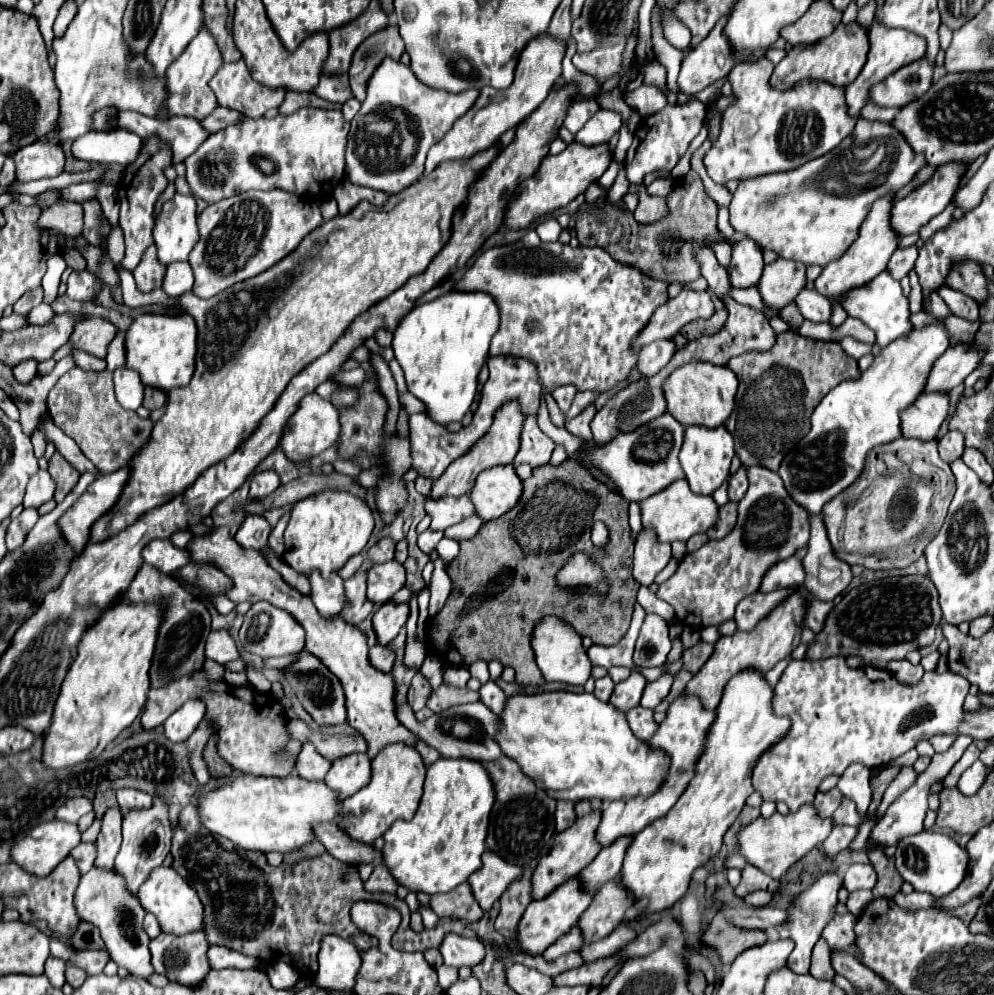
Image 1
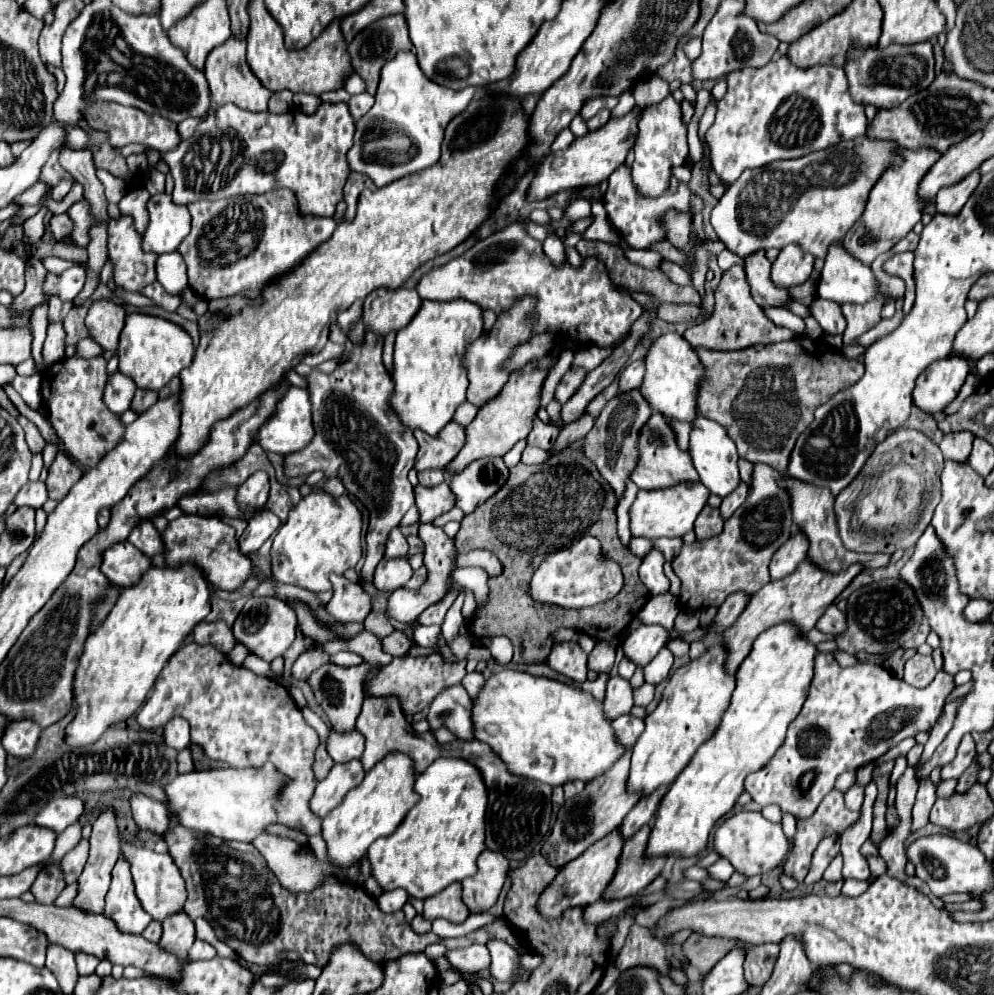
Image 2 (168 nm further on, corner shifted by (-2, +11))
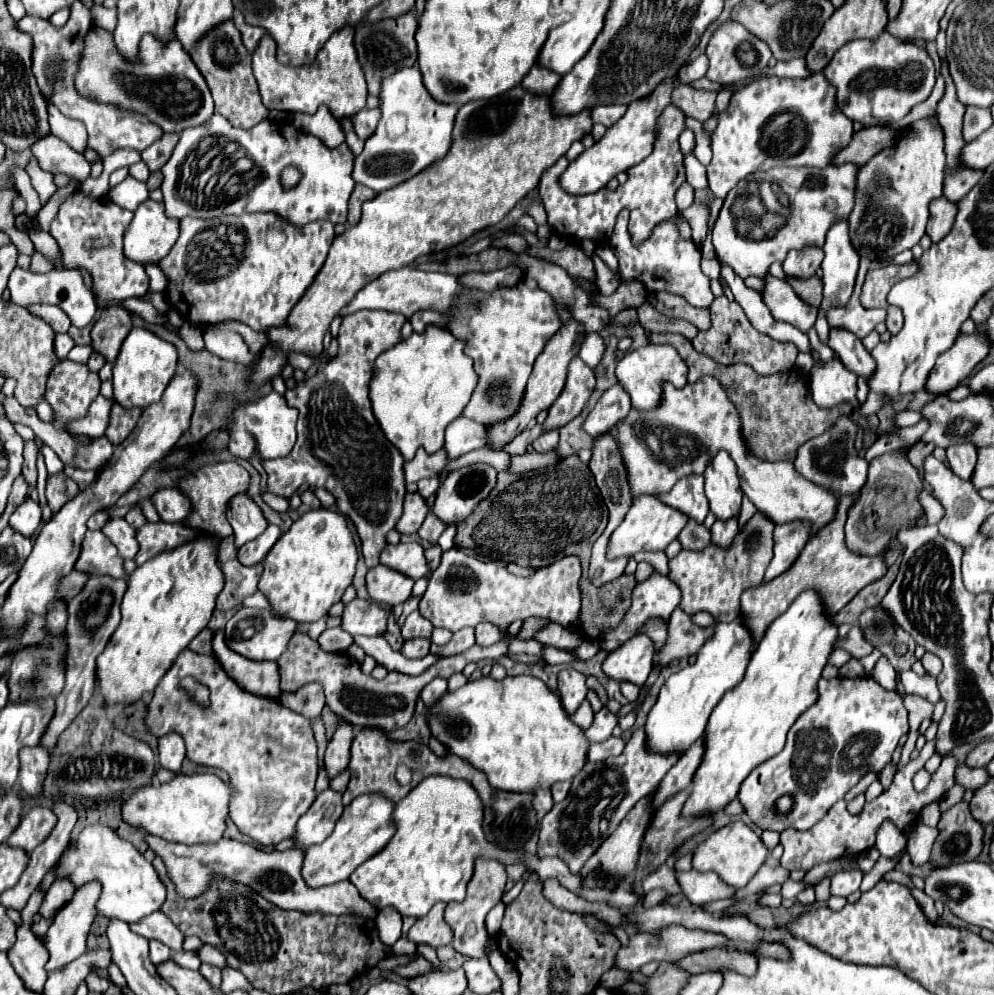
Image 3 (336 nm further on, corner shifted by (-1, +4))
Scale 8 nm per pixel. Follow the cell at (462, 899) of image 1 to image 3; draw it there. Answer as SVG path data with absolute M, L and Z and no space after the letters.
M435 906L427 918L419 918L407 934L407 938L415 944L427 944L431 948L441 948L451 944L451 928L443 922L443 910L445 906Z

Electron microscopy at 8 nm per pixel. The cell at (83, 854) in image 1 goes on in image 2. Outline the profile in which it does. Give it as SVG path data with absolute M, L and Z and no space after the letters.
M82 839L72 851L68 851L64 855L60 867L64 867L64 879L66 879L66 883L78 881L84 865L86 865L86 859L88 859L88 849L90 849L88 839Z

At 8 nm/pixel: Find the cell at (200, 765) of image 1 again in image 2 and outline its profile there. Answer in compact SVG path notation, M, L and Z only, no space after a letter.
M186 747L186 749L182 749L182 751L178 753L178 771L180 771L180 773L190 773L190 771L194 771L194 761L192 761L192 751L190 751L190 747Z

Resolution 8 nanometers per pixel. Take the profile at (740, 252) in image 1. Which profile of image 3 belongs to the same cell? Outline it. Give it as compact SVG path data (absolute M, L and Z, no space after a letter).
M767 276L767 286L763 292L763 302L769 306L771 314L777 320L789 322L791 326L799 328L803 334L807 334L817 320L817 308L807 306L803 300L797 298L797 294L787 286L785 280Z

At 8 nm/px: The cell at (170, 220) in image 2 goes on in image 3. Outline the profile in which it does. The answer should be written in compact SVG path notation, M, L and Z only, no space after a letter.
M147 198L135 210L123 234L123 254L139 264L155 264L165 258L179 238L179 220L165 214L163 202Z

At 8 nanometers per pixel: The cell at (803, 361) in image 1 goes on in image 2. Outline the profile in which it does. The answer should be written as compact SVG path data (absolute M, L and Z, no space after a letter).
M796 335L794 339L782 341L782 343L752 345L752 347L738 349L738 351L708 351L708 349L696 349L696 351L700 351L700 359L704 359L704 365L708 367L708 379L704 379L704 383L700 385L700 415L702 415L702 417L708 417L708 419L712 419L712 421L718 421L720 425L726 427L728 435L732 437L732 441L734 441L736 447L738 447L738 455L740 455L740 457L744 457L744 459L750 461L750 463L768 463L770 467L778 469L780 473L786 471L790 451L792 451L792 447L794 447L798 435L812 423L816 407L822 405L822 403L826 403L836 391L840 391L840 387L852 385L852 383L856 383L856 381L864 375L864 365L862 365L860 361L848 359L840 349L834 349L834 347L826 345L824 341L820 343L820 339L810 339L810 337L804 337L804 335Z

